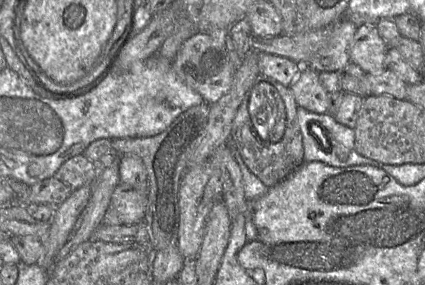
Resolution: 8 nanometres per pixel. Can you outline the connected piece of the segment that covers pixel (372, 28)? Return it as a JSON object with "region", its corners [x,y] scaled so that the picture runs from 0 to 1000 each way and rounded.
{"region":[[[847,84],[833,123],[824,172],[826,221],[842,228],[861,260],[896,260],[908,246],[906,200],[913,172],[913,151],[892,123],[882,88]]]}

